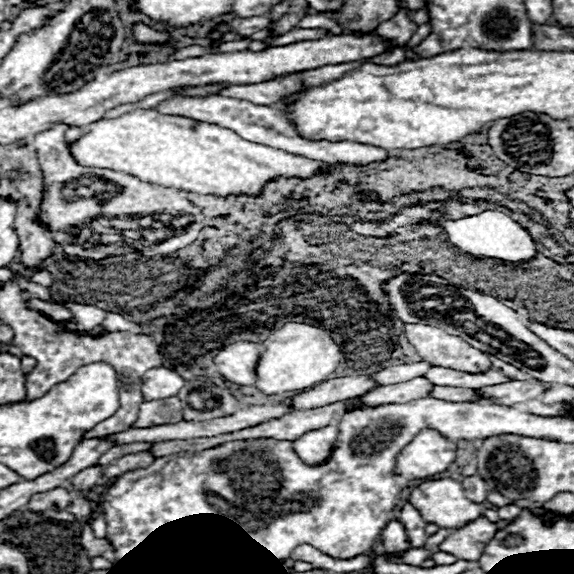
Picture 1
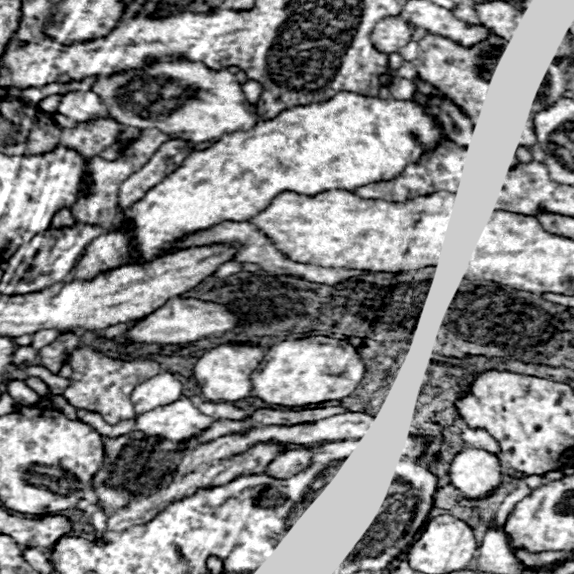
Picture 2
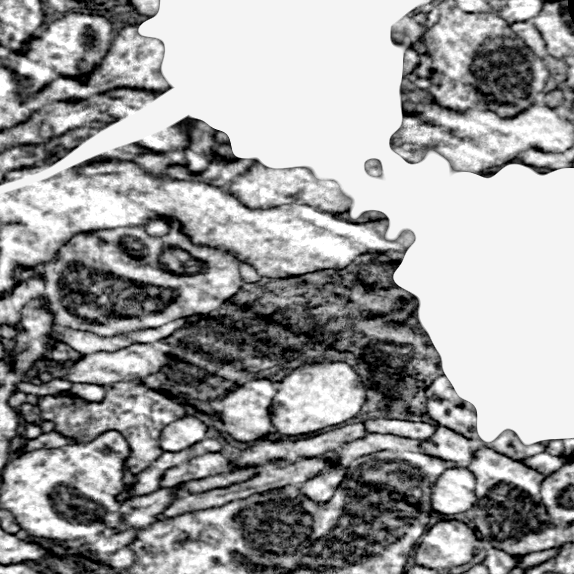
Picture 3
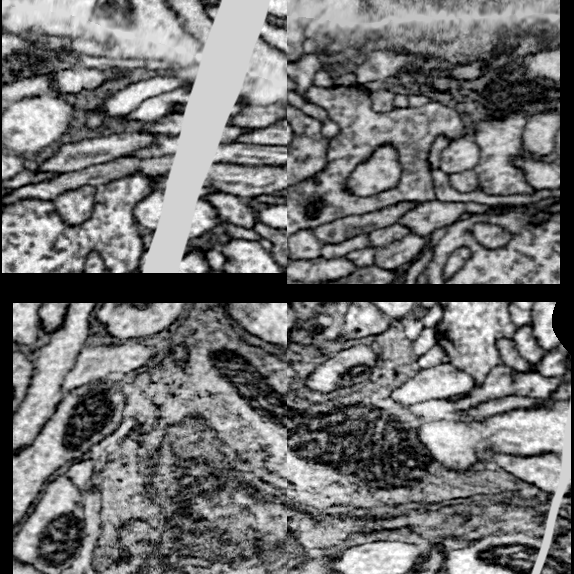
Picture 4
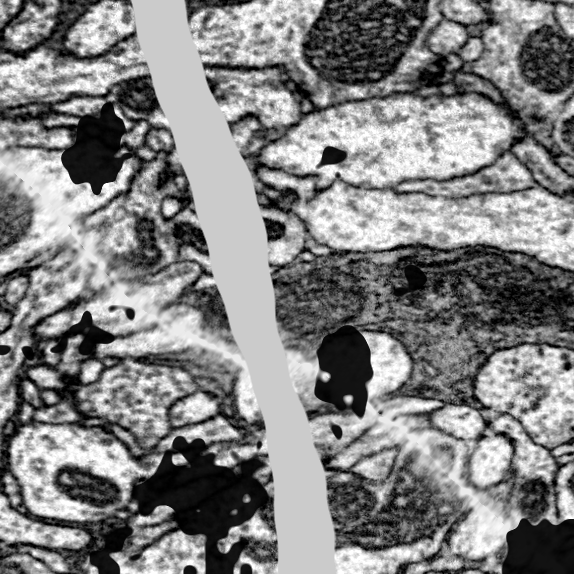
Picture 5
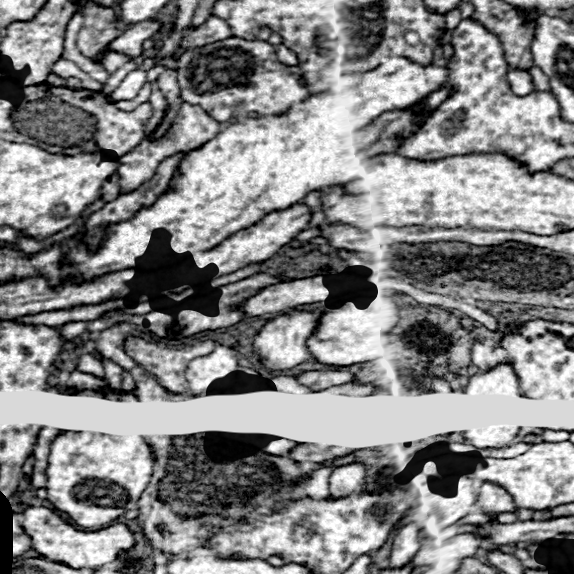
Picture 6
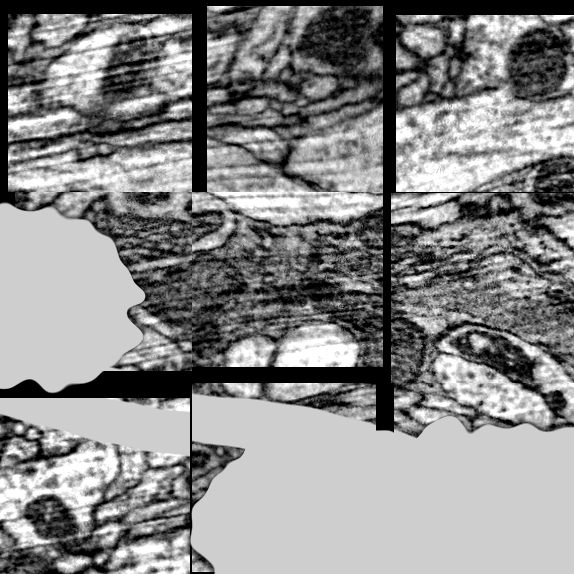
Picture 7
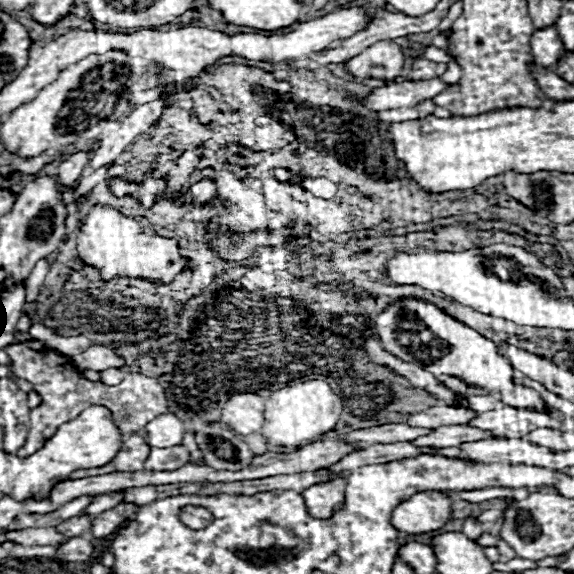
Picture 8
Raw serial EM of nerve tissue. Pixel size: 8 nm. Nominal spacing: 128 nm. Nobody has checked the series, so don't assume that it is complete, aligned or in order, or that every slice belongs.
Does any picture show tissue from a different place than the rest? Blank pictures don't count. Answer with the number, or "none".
none

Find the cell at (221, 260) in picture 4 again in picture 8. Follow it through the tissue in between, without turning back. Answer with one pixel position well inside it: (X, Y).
(420, 556)

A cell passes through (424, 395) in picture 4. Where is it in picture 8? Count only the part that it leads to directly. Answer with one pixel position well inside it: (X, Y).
(408, 94)

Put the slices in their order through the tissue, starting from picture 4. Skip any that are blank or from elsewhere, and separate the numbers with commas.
4, 8, 1, 7, 3, 5, 2, 6

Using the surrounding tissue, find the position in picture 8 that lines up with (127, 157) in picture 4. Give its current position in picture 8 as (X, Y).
(383, 462)

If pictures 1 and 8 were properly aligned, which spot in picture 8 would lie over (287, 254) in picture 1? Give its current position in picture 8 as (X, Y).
(299, 299)

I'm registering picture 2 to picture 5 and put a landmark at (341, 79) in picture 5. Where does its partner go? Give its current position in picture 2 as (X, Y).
(291, 86)

